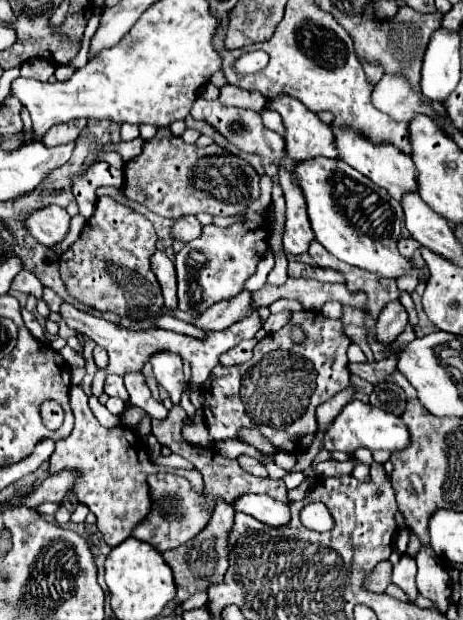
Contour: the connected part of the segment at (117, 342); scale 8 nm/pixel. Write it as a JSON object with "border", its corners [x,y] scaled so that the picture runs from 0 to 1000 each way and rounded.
{"border":[[[136,489],[132,498],[127,498],[127,508],[136,511],[136,518],[158,534],[171,534],[175,540],[197,544],[210,556],[231,563],[231,569],[235,569],[235,589],[244,595],[235,602],[266,605],[270,598],[300,598],[313,589],[313,582],[322,582],[322,576],[330,576],[335,569],[348,569],[348,566],[365,566],[365,569],[387,573],[395,582],[404,582],[413,589],[413,618],[421,618],[421,621],[434,621],[451,608],[456,595],[473,585],[477,569],[486,569],[490,563],[508,560],[525,547],[542,547],[555,537],[555,531],[564,527],[559,505],[551,505],[551,511],[529,511],[525,518],[512,518],[508,524],[499,524],[490,531],[443,534],[443,544],[425,547],[425,544],[413,544],[413,540],[395,540],[395,537],[378,537],[378,534],[356,534],[356,531],[274,534],[274,531],[261,531],[261,527],[218,515],[218,511],[205,511],[197,505],[184,505],[184,502],[171,502],[153,489]]]}

